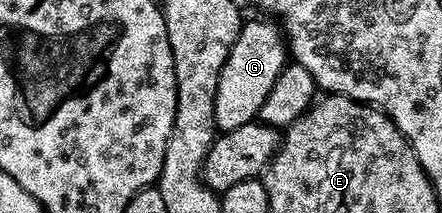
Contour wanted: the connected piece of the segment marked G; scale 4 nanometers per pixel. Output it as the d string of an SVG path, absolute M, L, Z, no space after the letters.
M248 20L244 24L225 59L225 67L221 67L217 99L213 103L216 130L228 133L256 120L259 109L288 64L289 50L282 28L274 20L263 20L267 21Z

